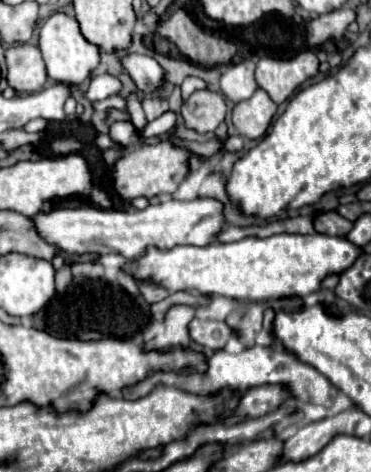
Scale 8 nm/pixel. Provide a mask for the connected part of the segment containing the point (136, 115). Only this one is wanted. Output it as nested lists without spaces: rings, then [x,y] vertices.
[[[129,95],[129,97],[127,97],[127,105],[129,105],[131,123],[133,123],[135,131],[137,131],[137,135],[141,135],[143,129],[147,127],[147,117],[145,117],[145,113],[143,113],[143,109],[141,109],[141,103],[139,103],[139,99],[137,99],[135,95]]]

